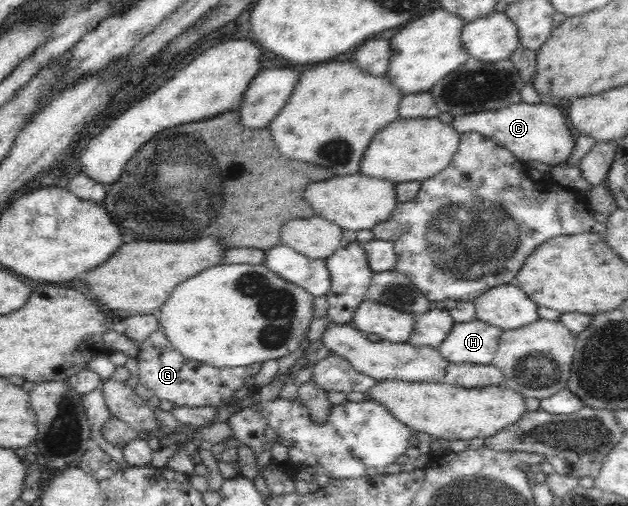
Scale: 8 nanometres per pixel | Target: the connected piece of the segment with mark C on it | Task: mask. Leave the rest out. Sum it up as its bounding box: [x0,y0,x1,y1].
[451,101,575,166]

